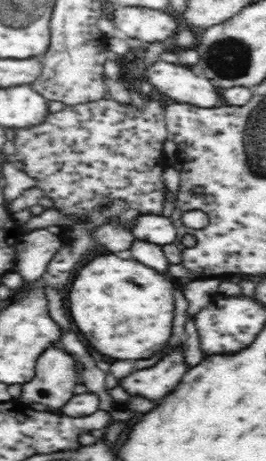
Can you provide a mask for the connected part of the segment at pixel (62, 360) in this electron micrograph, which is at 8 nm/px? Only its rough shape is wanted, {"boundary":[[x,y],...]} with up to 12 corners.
{"boundary":[[49,349],[22,400],[63,414],[79,370],[71,354]]}

